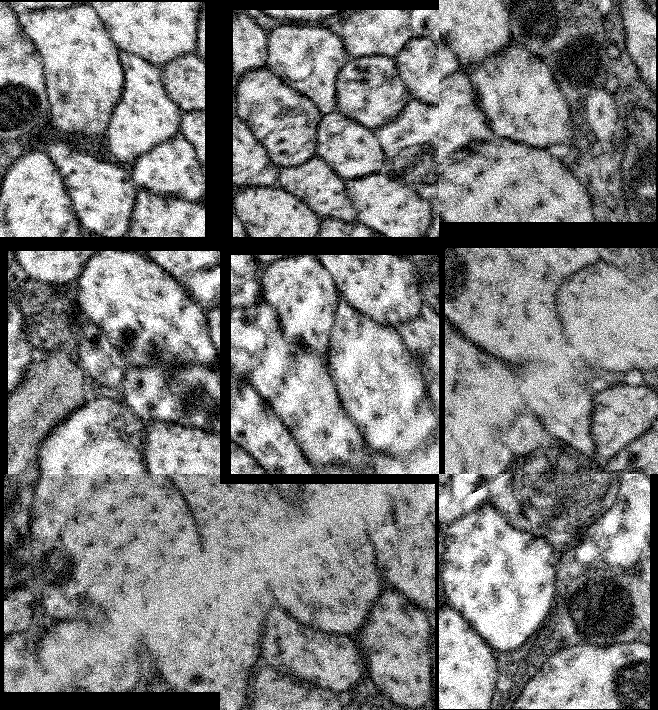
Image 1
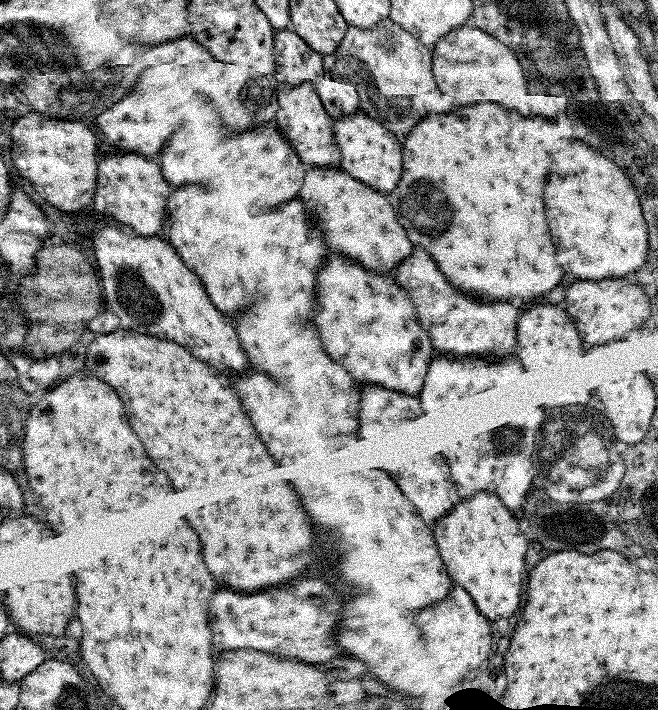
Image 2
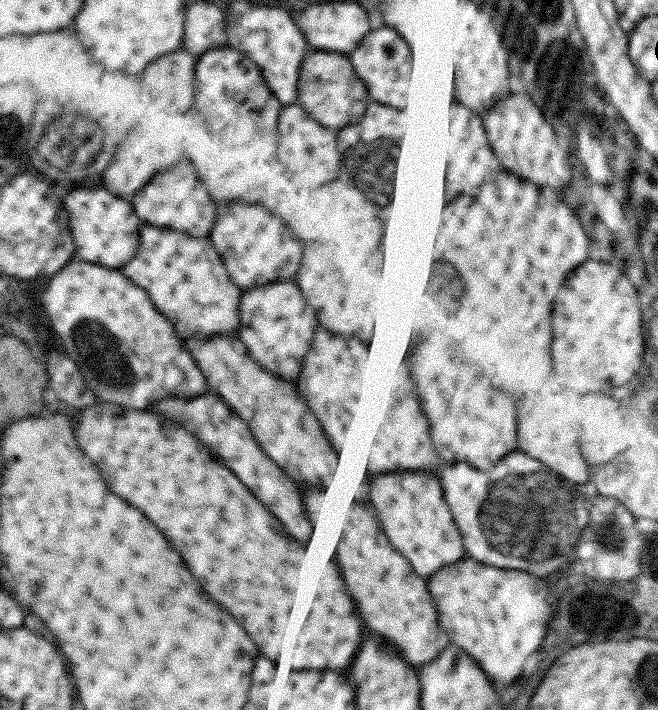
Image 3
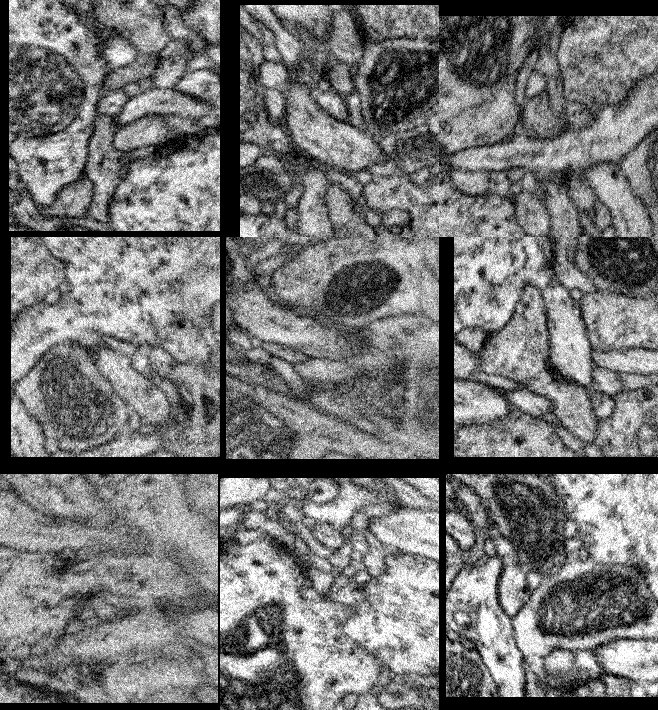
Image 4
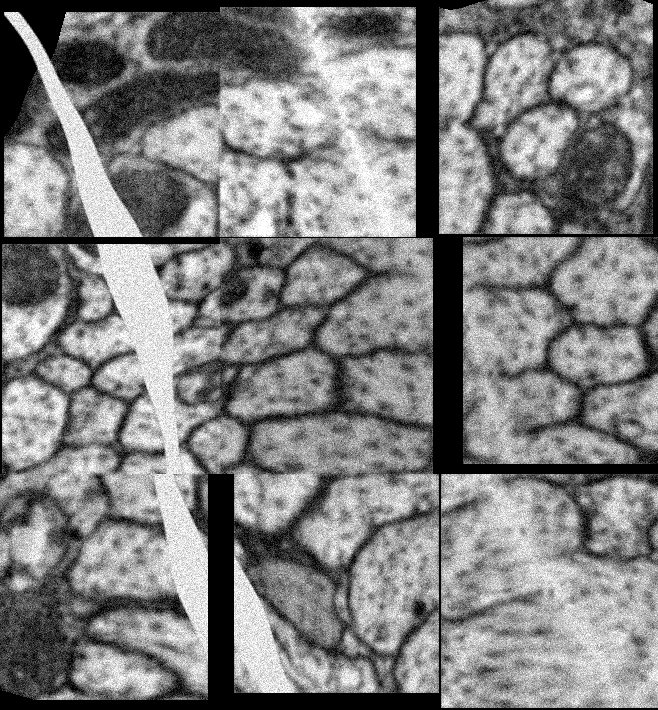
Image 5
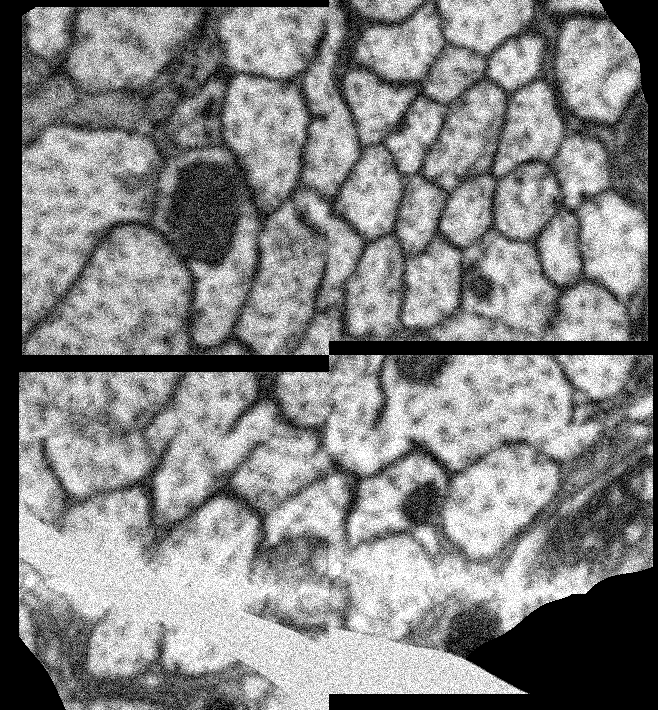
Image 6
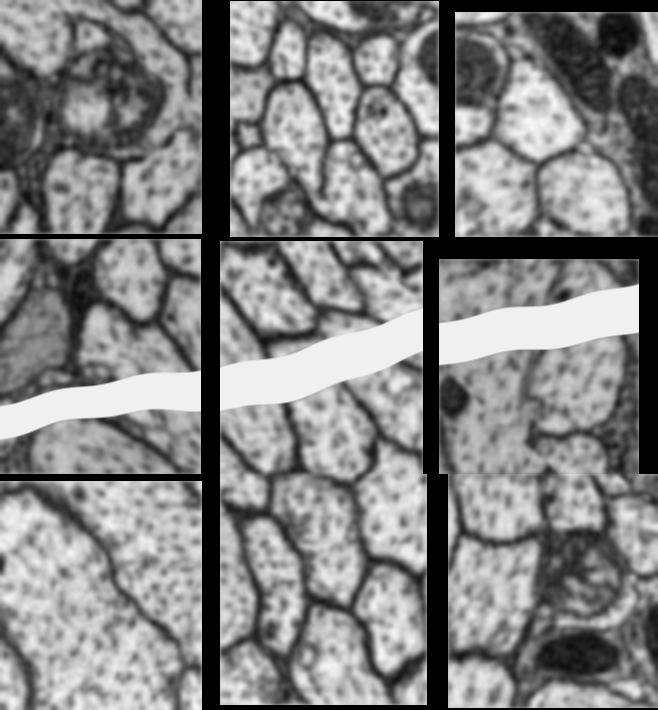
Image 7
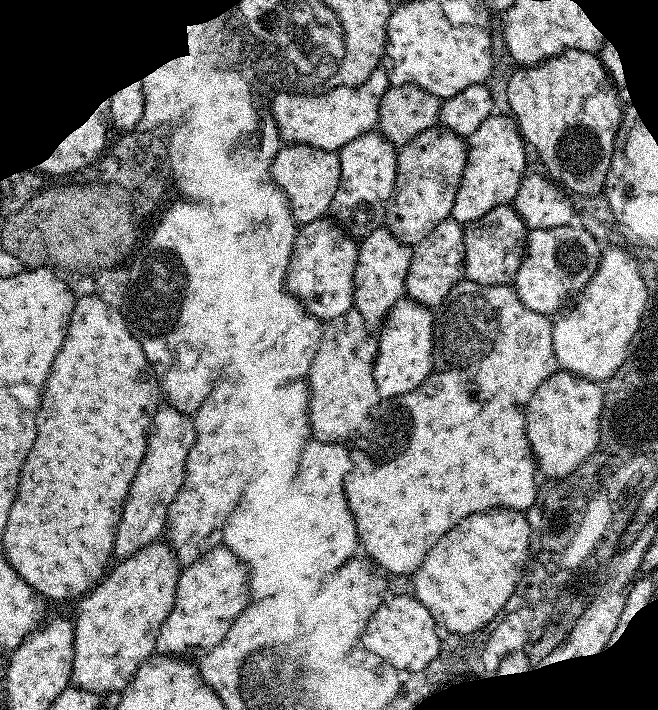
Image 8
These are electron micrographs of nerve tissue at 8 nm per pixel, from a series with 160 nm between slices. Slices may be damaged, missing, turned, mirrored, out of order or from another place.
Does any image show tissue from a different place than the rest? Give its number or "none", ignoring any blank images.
4

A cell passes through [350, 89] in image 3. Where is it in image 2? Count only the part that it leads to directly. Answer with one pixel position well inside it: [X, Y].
[313, 14]

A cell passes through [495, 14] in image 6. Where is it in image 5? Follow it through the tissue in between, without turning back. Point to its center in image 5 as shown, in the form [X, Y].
[26, 417]

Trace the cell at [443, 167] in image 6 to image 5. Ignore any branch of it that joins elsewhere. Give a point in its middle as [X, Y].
[130, 375]

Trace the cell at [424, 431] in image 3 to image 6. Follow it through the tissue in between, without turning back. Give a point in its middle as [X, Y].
[322, 378]

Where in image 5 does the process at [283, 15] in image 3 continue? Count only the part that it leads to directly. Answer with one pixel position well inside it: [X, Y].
[98, 342]

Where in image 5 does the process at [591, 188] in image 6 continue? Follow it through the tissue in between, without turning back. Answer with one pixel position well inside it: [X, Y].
[96, 300]

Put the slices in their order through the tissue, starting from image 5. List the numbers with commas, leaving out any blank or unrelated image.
5, 7, 2, 8, 3, 1, 6

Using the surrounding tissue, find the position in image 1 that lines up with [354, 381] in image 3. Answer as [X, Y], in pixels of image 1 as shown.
[388, 385]

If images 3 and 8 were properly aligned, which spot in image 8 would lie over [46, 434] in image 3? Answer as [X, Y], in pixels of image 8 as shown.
[68, 285]

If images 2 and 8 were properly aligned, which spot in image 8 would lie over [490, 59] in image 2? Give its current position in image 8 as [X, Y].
[570, 442]

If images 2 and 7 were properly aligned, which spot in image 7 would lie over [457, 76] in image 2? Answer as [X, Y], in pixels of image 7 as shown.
[562, 174]

